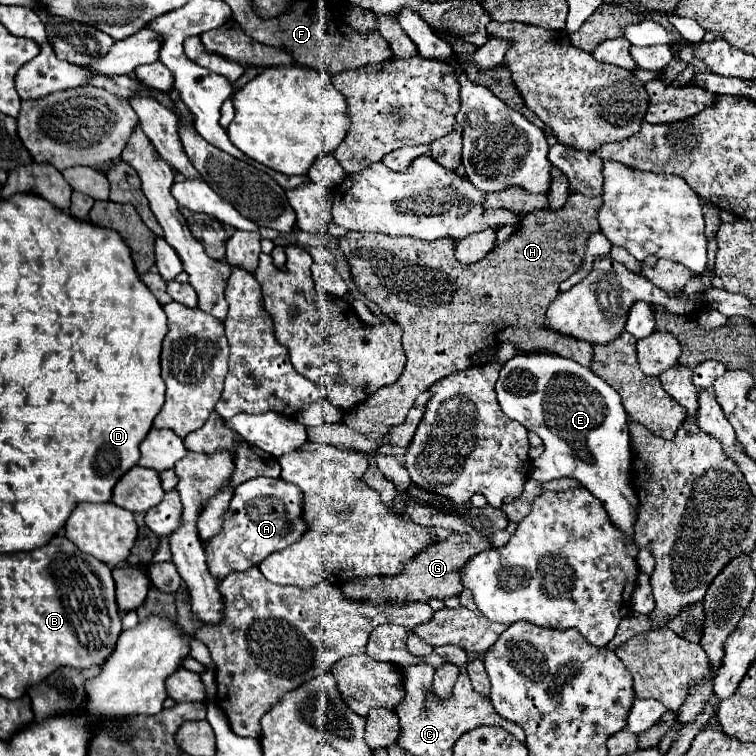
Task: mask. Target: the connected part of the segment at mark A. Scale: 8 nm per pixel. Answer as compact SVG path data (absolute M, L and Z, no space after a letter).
M253 478L237 486L231 506L225 514L223 530L207 544L207 564L215 578L223 580L235 570L259 566L269 554L279 552L297 542L307 532L303 520L303 494L281 478Z

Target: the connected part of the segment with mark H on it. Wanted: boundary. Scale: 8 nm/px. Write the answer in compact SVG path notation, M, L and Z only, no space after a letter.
M571 194L565 208L557 212L535 208L535 212L525 216L517 234L501 242L501 246L495 246L491 254L477 264L457 262L455 240L451 238L425 242L411 236L373 232L349 232L341 238L341 250L345 252L359 292L379 304L383 314L401 326L407 364L397 382L379 388L367 402L347 412L343 416L345 424L307 428L309 442L369 454L384 444L379 438L385 436L383 440L389 444L407 448L425 412L413 406L417 396L437 380L469 368L475 352L493 346L499 348L505 340L511 340L513 346L523 352L555 352L591 368L591 344L561 334L557 336L545 330L543 322L547 306L559 294L559 284L579 270L589 234L599 230L597 212L601 204L601 198Z

